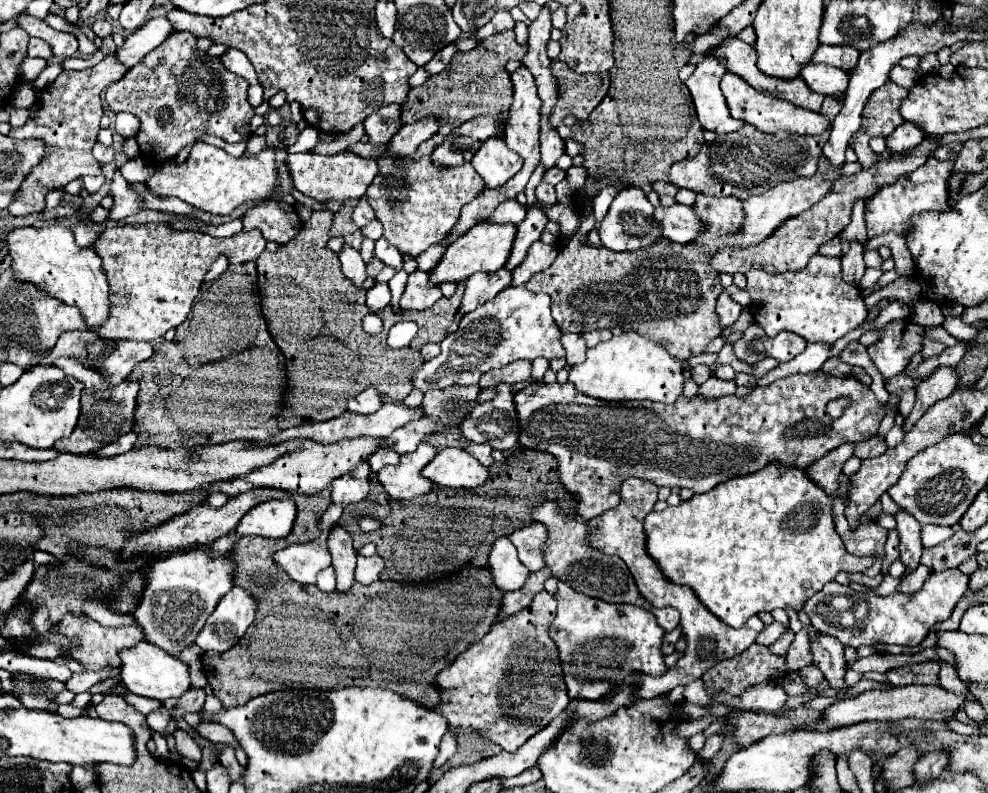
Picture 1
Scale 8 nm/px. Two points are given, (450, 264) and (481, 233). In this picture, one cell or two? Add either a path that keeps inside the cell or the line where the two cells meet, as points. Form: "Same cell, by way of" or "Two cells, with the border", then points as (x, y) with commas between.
Same cell, by way of (471, 254)

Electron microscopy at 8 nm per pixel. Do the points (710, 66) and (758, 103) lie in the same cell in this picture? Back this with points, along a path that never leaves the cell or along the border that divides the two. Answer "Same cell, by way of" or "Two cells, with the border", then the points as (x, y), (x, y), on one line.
Two cells, with the border (727, 71), (722, 76), (721, 89), (726, 99), (730, 116), (736, 120), (743, 120), (745, 124)

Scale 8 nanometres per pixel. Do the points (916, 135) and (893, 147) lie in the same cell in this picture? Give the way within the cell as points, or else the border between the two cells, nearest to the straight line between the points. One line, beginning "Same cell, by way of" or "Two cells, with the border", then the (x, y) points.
Same cell, by way of (904, 140)

